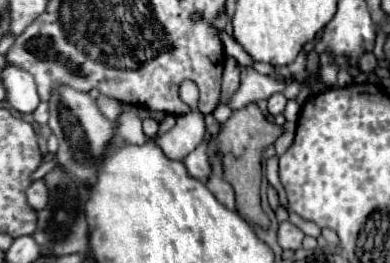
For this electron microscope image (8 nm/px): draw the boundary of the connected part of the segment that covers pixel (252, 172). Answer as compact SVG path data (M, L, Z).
M249 103L247 107L233 111L233 115L221 125L219 135L213 139L211 147L213 151L221 157L223 163L223 179L231 183L235 189L235 199L237 199L237 213L255 225L267 227L269 219L261 209L259 201L259 183L261 183L261 151L267 145L273 145L275 139L281 135L281 127L269 123L257 103Z

